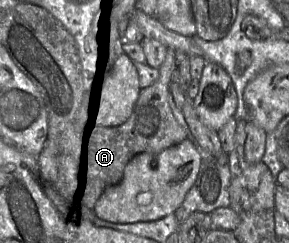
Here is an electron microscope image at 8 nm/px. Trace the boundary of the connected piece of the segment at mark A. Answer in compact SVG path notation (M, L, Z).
M170 49L165 62L158 68L160 76L151 86L142 88L130 118L116 128L93 124L80 134L75 145L77 180L82 203L93 211L103 193L118 184L127 164L140 153L158 153L187 139L170 107L168 96L171 78L178 69L175 51Z

